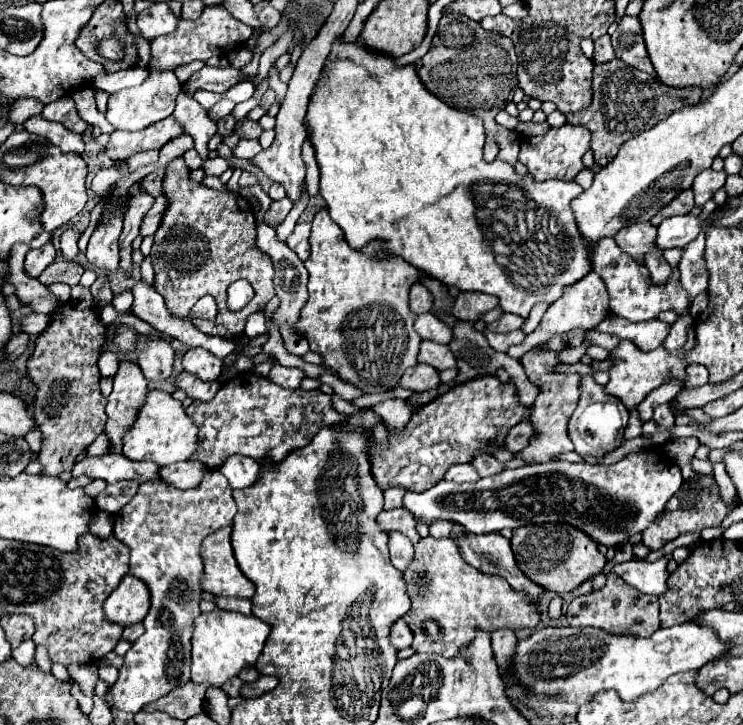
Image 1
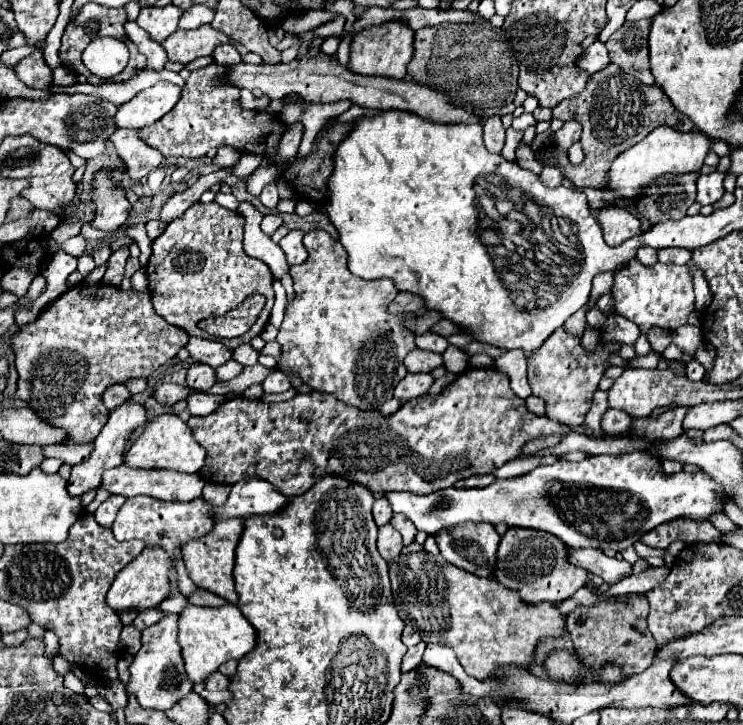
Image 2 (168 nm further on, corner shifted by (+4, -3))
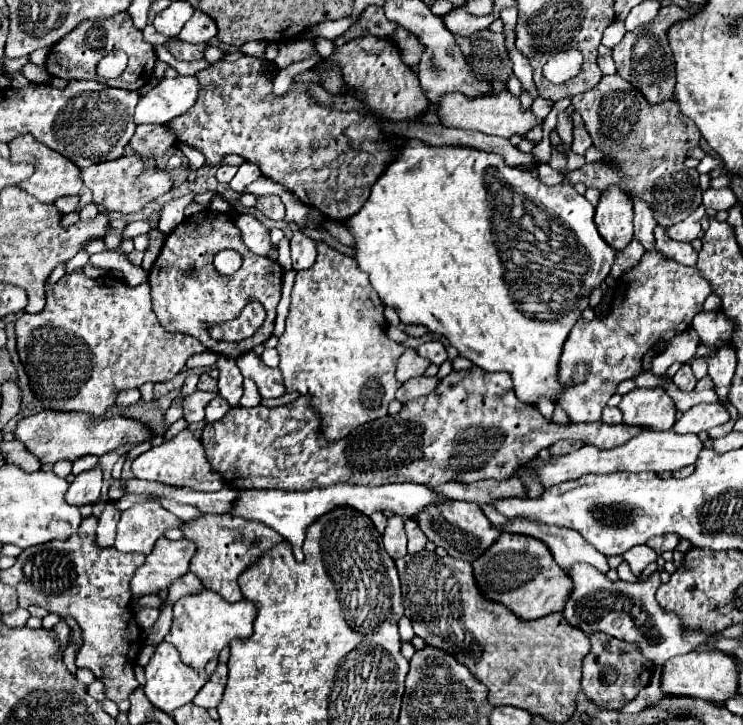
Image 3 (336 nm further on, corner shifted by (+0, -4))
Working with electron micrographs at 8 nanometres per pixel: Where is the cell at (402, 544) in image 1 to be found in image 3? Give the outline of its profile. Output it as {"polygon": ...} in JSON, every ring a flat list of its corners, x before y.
{"polygon":[[391,517,389,519,387,529,383,533,383,545,385,545,385,551,393,559,399,559,399,557,407,555,407,535,405,535,401,517]]}

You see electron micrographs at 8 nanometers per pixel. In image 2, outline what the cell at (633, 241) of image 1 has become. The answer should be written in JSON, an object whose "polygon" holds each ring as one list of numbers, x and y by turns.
{"polygon":[[619,206,601,208,597,214,597,222,609,246,619,246,621,242,633,238,635,234,641,234,639,220,631,216,625,208,619,208]]}

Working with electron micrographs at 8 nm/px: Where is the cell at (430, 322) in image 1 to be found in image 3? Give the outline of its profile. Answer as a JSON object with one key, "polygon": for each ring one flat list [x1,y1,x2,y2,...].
{"polygon":[[429,341,429,343,419,345,419,347,417,347,417,353,419,353,421,357,427,357,427,359,429,359,431,363,435,363,435,365,441,365,441,363,447,359,447,351,445,351,443,343,439,343,439,341]]}

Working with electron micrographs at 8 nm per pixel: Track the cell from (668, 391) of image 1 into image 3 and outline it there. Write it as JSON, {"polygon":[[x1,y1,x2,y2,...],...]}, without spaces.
{"polygon":[[605,407,601,421,607,423,607,425,619,425,623,421,623,415,621,415,621,411,617,407]]}

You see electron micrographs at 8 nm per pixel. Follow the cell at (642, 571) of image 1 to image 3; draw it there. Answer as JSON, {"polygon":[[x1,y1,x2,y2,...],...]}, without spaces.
{"polygon":[[509,521,507,525,499,527,501,531,509,533,521,533,521,535,531,535,541,539,543,543,549,545,555,561,567,571,575,563,589,563,597,567,601,573,609,571,607,557,603,557,593,545,587,545,579,533,569,531,569,529,559,529,559,527,547,527,547,525,535,525,535,521]]}

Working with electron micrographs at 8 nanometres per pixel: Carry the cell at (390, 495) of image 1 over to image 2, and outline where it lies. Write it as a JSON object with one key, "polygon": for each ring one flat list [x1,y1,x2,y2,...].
{"polygon":[[377,498,375,504,373,504,373,520,377,526,385,526,389,520,391,520,393,512,391,512,391,506,387,504,387,500,383,498]]}

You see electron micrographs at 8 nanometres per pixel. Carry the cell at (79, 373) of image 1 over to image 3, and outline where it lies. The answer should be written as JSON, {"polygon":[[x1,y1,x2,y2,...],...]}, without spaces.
{"polygon":[[79,271,71,273,71,277,61,277,57,285,45,285,45,291,45,309,35,315,23,313,15,321,17,353,29,375,31,389,45,409,85,413,91,419,105,417,119,391,137,389,147,381,169,381,183,369,189,355,205,351,205,347,195,337,185,333,169,333,157,323,157,317,151,309,149,283,129,287,113,275,91,279]]}

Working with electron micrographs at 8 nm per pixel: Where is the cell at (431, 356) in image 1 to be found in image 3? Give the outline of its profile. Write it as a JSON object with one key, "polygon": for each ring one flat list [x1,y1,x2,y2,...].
{"polygon":[[407,349,399,357,399,361,397,361,397,373,395,373,395,377,397,377,397,381,405,383,411,377,423,375,429,365,431,365,431,361,427,361,425,357,419,357,415,349]]}

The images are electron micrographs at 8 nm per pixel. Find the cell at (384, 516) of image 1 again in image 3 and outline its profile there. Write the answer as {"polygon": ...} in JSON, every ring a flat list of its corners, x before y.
{"polygon":[[415,519,405,521,405,531,409,537,409,553,417,553,417,551,425,549,427,537,423,535,423,531,419,529,419,523,415,523]]}

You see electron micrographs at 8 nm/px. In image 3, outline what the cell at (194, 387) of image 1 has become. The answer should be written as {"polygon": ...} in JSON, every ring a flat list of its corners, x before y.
{"polygon":[[215,397,213,401,209,401,209,405,205,407,205,421,207,423,213,423,217,419,221,419,227,411,229,411,229,403,223,399,223,397]]}

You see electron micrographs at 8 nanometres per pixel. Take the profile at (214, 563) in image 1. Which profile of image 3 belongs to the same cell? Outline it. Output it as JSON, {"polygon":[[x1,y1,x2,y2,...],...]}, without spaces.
{"polygon":[[205,513,193,521,187,521,181,531,183,531,185,539,189,539,197,545,197,553,191,559,189,571,195,573,209,591,219,593,223,599,227,599,231,603,243,599,241,589,237,585,237,577,253,561,257,561,259,555,263,555,267,549,271,549,271,545,277,545,279,541,283,541,283,537,279,537,279,533,275,533,267,525,249,521,249,519,241,519,241,517,233,517,233,515]]}

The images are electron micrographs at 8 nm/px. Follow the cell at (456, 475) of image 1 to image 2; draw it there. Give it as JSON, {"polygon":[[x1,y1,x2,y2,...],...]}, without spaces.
{"polygon":[[485,474,485,476,469,476,465,480,459,480,455,486,457,488,485,488,487,484,493,484,497,478,493,474]]}

